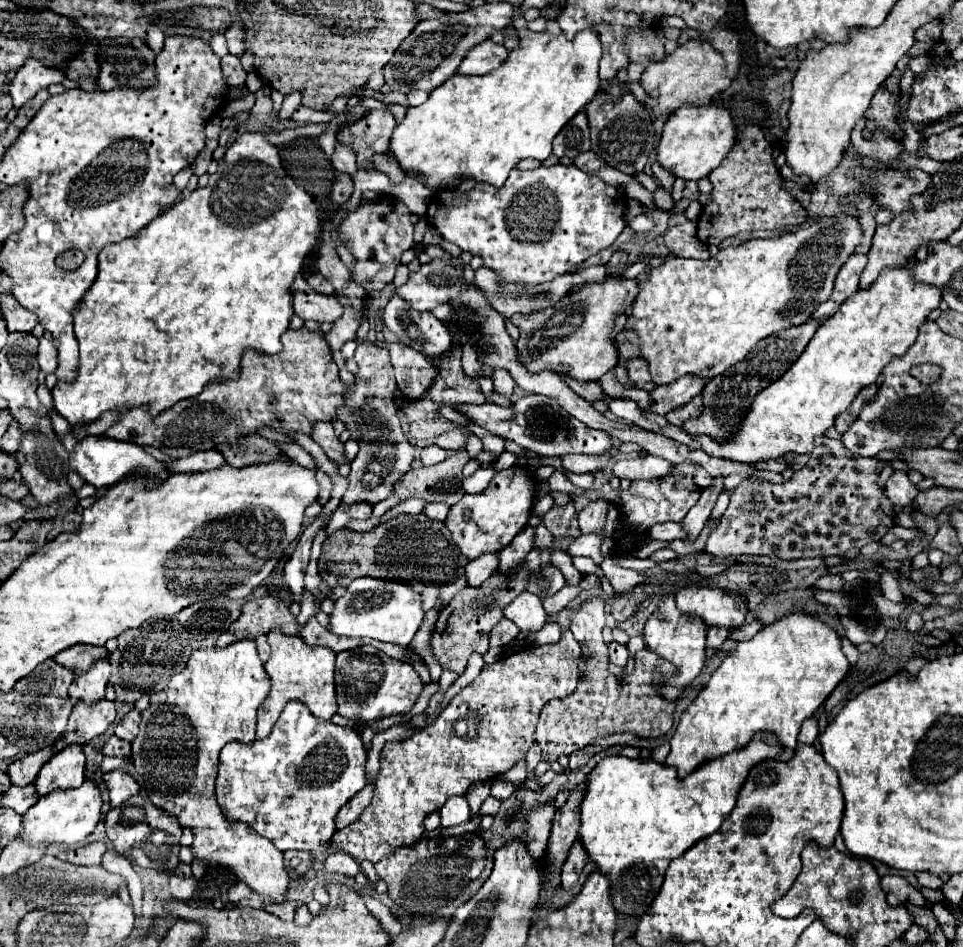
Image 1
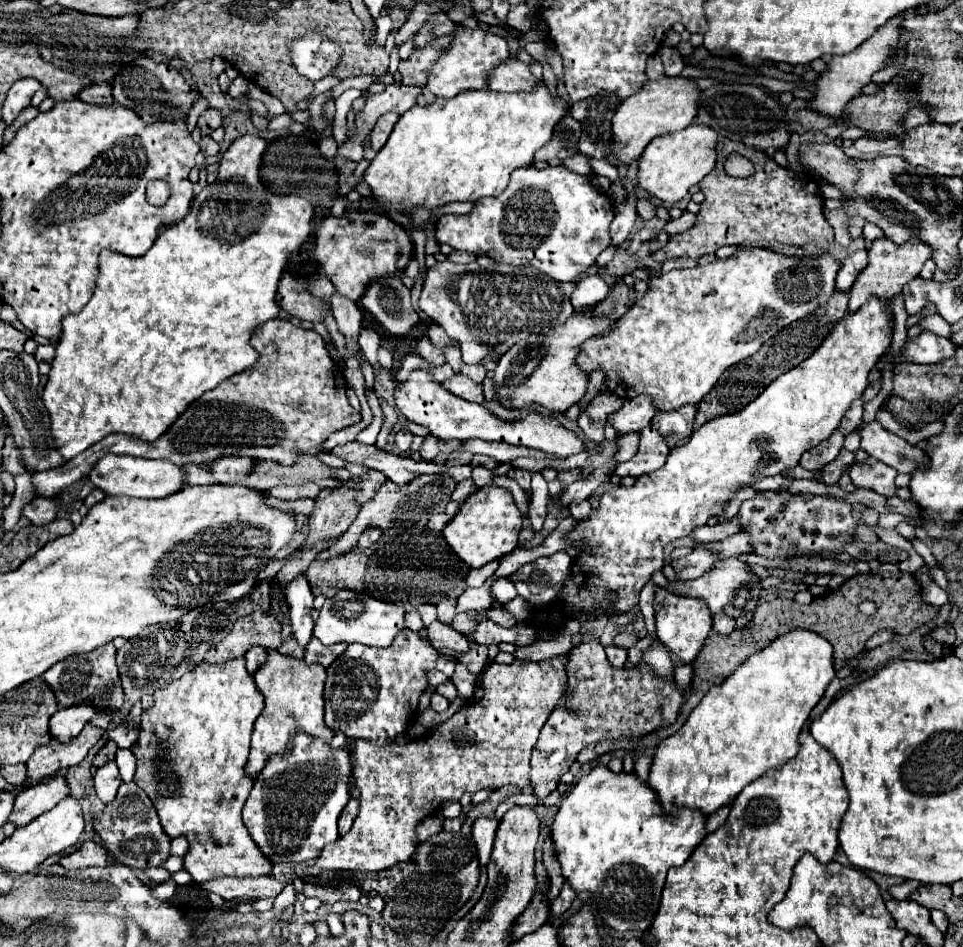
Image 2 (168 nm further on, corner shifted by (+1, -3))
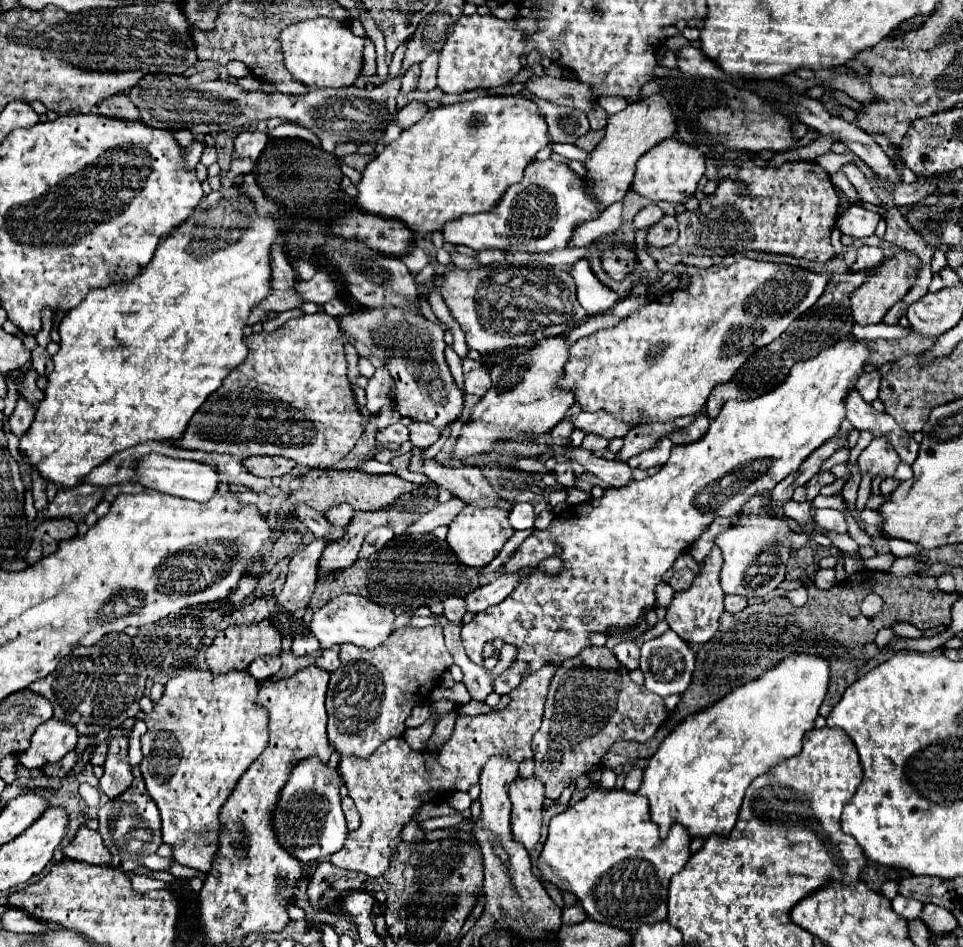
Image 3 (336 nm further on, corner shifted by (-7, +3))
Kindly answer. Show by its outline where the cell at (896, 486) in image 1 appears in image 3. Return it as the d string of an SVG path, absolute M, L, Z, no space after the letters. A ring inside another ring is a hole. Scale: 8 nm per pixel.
M873 439L869 447L859 455L859 471L869 473L871 477L893 477L899 465L895 449L885 439Z

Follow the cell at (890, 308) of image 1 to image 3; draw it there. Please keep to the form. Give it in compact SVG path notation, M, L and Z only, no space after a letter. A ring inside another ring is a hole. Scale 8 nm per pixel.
M855 339L837 341L833 347L823 349L817 357L793 365L789 377L773 391L753 401L727 401L699 441L673 445L669 461L655 475L645 477L643 481L629 481L625 487L607 487L601 499L569 505L551 521L545 531L533 529L533 533L505 563L505 571L515 573L517 569L537 565L537 561L557 555L555 545L561 545L563 553L559 557L565 561L561 575L543 577L543 573L533 573L533 577L521 581L521 585L505 601L485 609L483 615L477 615L471 623L461 627L465 653L477 665L483 663L481 651L485 641L503 639L505 643L519 647L517 661L493 683L495 693L507 695L513 691L519 685L525 665L529 665L533 671L545 663L561 665L565 659L579 655L579 651L589 645L589 633L601 631L611 635L627 625L635 625L645 609L655 607L655 585L661 583L665 571L673 567L679 553L689 549L689 545L699 539L715 515L739 515L739 509L749 497L773 489L781 479L797 471L817 447L839 431L841 421L845 419L847 395L851 389L855 389L855 383L865 373L871 353L873 349L869 345L863 345Z

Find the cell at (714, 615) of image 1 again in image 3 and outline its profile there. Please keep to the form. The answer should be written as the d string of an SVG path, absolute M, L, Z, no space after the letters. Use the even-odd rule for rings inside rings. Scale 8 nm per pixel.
M763 509L759 515L739 515L739 523L729 531L717 535L715 543L723 551L723 567L721 567L721 587L725 595L741 595L747 601L759 601L767 593L779 587L785 577L785 563L791 553L787 533L791 529L783 519L775 517L773 511Z

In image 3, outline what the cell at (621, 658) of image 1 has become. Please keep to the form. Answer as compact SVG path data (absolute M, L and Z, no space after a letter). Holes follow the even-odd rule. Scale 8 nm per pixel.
M621 641L613 647L615 657L621 665L625 665L629 671L640 666L640 647L635 641Z

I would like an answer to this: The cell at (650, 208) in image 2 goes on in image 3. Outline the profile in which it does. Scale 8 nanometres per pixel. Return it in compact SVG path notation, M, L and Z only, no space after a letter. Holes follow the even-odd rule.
M647 205L647 207L643 207L643 209L635 215L635 227L637 227L637 229L651 227L651 225L655 225L661 217L663 217L663 209L661 209L659 205Z

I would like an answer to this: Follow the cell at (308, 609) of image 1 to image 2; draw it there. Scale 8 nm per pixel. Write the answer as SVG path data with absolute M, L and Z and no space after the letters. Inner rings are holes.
M289 637L289 641L285 641L279 649L277 649L281 655L287 655L287 657L295 657L295 659L303 659L303 649L297 645L297 641L293 637Z

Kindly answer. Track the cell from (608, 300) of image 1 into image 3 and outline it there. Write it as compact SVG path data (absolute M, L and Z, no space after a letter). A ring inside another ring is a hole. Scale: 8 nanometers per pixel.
M545 337L531 349L495 365L491 369L493 387L473 407L469 427L461 431L453 457L465 459L475 453L485 453L497 439L517 439L517 433L545 433L551 431L575 403L575 393L557 387L559 379L565 377L565 363L569 359L567 337Z

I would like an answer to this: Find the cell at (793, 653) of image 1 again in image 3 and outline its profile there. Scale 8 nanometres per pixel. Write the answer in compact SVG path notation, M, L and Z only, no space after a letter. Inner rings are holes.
M789 653L781 663L777 663L775 667L767 669L761 677L745 683L745 685L739 685L735 689L731 689L731 693L727 693L723 699L719 699L717 703L693 713L693 717L687 717L681 725L677 725L677 729L673 729L665 741L661 743L661 747L657 749L657 753L649 759L649 765L645 767L645 777L643 777L643 785L639 787L639 795L645 795L651 803L651 819L661 827L661 837L667 835L669 827L673 821L685 825L691 833L691 837L709 837L713 833L719 833L719 835L727 835L733 827L735 827L735 821L737 821L737 813L739 813L739 807L741 807L741 801L743 801L743 795L747 791L747 787L751 785L751 781L763 773L767 773L769 769L773 769L775 765L795 757L799 751L801 751L801 739L807 731L813 729L813 721L817 717L817 711L825 699L825 693L827 693L827 687L829 687L829 661L821 655L811 655L811 653Z

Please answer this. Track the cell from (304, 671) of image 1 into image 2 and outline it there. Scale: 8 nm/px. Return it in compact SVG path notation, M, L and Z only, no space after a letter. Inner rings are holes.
M267 651L269 661L253 675L257 689L265 697L265 709L255 721L255 731L251 739L251 755L247 761L247 773L251 779L263 771L265 763L273 755L285 755L291 749L293 735L305 733L311 737L321 737L325 743L331 743L333 731L325 727L323 721L323 683L325 683L325 667L307 665L305 661L285 657L277 651Z

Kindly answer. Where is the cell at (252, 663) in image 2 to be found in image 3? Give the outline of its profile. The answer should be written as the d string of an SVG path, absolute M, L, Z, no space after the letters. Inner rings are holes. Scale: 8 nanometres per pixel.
M267 655L267 657L259 657L249 665L247 671L253 673L253 677L257 681L269 679L271 675L275 675L281 668L281 660L277 655Z

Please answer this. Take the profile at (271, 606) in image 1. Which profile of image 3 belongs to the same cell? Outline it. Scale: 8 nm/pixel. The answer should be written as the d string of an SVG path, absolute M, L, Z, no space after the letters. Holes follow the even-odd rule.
M269 619L253 625L233 625L217 633L215 641L207 649L207 665L213 673L227 673L229 669L247 669L249 663L261 655L281 653L281 633Z

